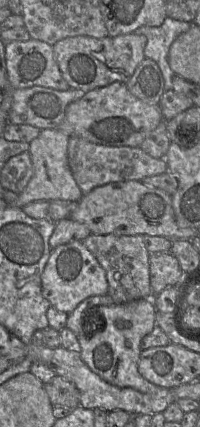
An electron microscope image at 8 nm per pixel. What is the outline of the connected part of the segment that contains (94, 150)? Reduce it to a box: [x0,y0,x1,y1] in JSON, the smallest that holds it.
[67,136,167,195]

